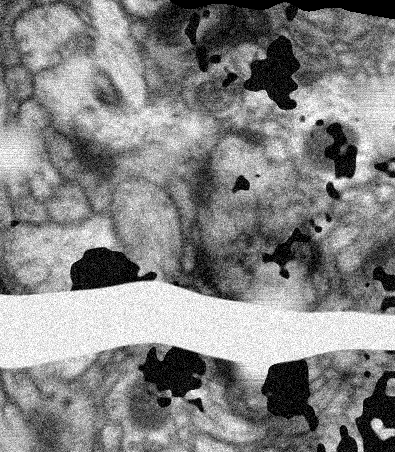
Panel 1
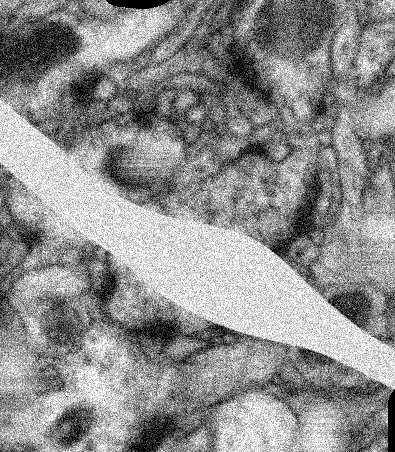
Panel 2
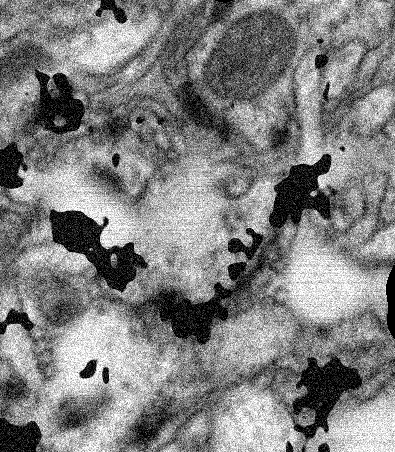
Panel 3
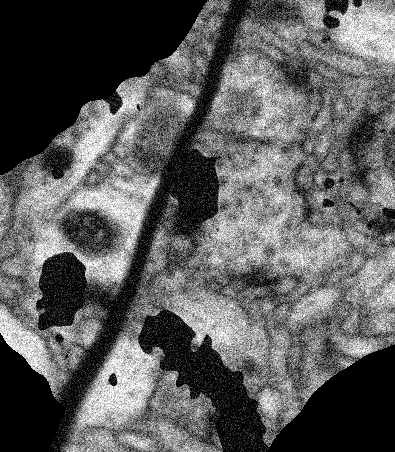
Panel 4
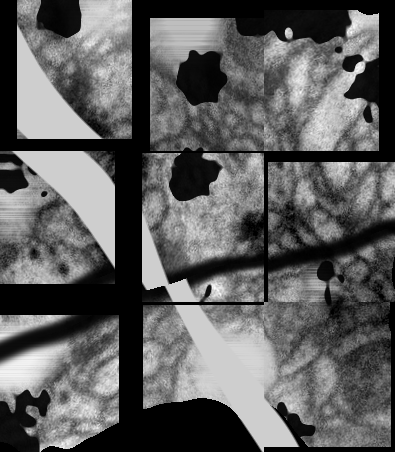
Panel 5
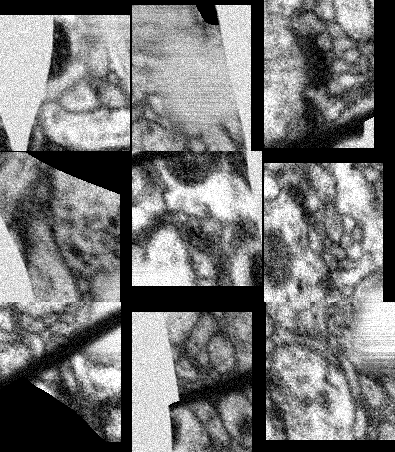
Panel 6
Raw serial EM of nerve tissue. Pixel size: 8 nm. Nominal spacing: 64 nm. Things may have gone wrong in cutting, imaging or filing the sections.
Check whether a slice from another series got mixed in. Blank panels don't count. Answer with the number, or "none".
none

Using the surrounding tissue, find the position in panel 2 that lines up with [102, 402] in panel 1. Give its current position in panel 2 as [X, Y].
[322, 390]

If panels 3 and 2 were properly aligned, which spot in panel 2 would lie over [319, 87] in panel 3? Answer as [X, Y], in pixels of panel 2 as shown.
[355, 63]

